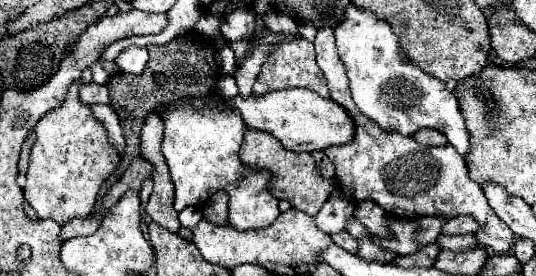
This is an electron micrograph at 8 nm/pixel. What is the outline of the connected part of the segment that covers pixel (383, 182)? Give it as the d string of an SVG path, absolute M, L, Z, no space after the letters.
M330 27L318 31L316 35L316 61L328 81L330 97L340 103L352 115L356 123L354 143L346 143L340 147L328 147L324 153L336 167L338 185L346 185L352 189L356 201L374 201L388 215L396 217L422 217L422 215L470 215L482 225L482 233L474 235L482 245L494 249L496 253L508 253L514 243L514 233L510 227L492 211L478 183L470 181L466 173L466 163L456 153L452 145L446 147L422 147L414 141L414 137L402 137L402 133L382 133L374 121L366 115L358 113L348 89L346 67L338 57L338 49L334 45L334 31Z

